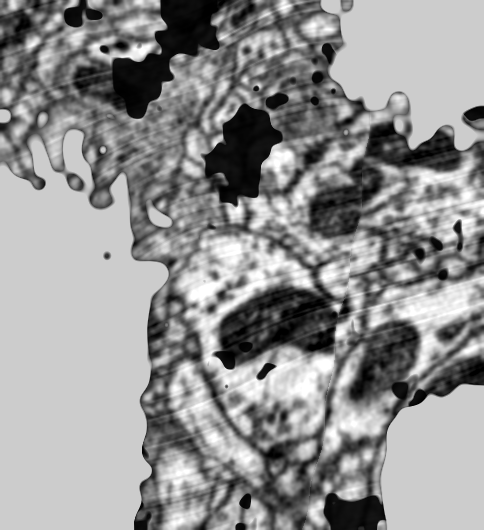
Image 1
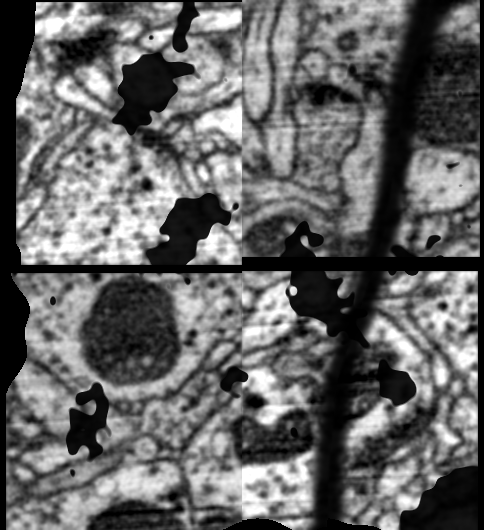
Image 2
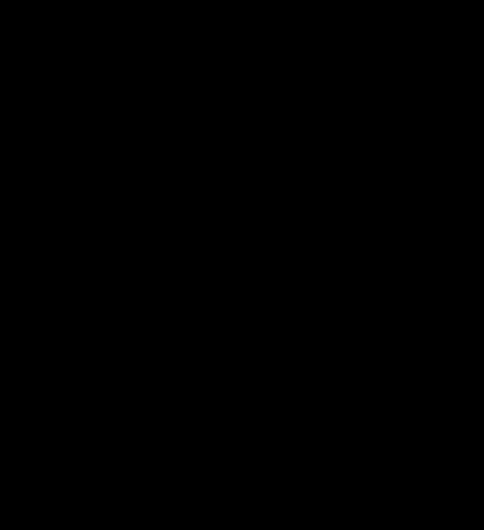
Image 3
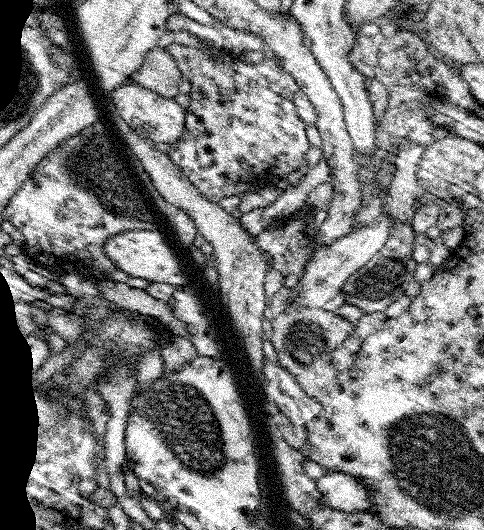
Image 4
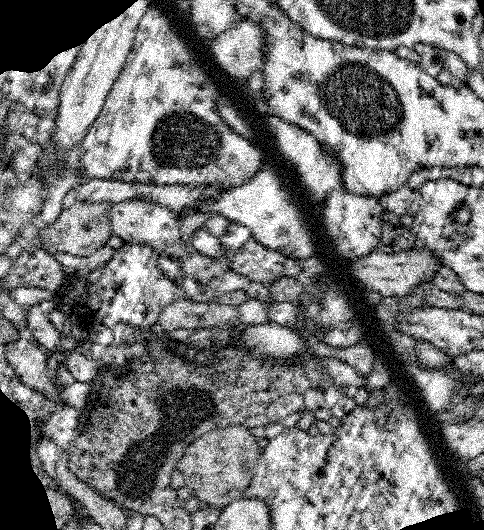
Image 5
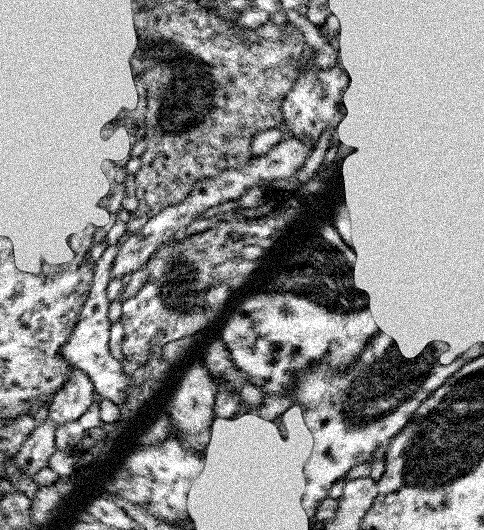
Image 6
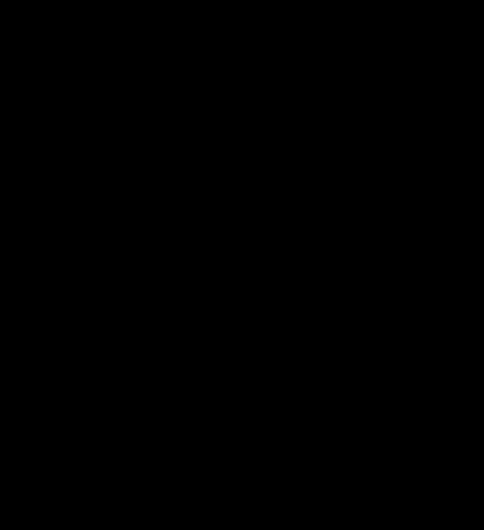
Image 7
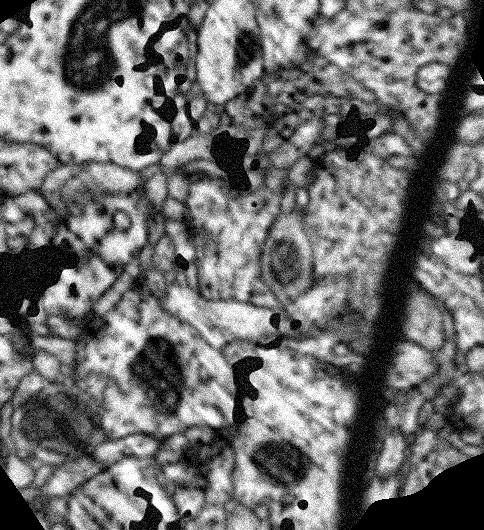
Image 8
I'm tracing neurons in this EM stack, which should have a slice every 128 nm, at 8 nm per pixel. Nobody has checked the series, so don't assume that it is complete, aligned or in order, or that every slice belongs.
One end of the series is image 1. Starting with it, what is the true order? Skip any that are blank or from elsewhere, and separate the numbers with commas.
1, 6, 5, 4, 2, 8

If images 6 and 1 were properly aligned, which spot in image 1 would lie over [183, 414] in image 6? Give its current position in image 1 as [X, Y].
[176, 475]

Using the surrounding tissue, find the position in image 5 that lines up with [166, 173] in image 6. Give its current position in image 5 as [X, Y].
[264, 388]

